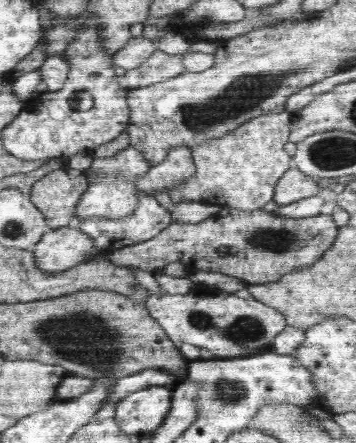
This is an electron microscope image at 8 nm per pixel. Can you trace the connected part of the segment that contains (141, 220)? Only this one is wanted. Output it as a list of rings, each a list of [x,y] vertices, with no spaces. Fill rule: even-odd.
[[[140,192],[138,195],[138,204],[135,211],[129,216],[124,216],[118,219],[89,219],[79,223],[79,230],[83,231],[92,238],[94,242],[94,249],[91,251],[89,260],[98,258],[108,259],[109,253],[114,253],[117,249],[140,243],[141,241],[148,241],[156,237],[163,229],[166,229],[171,223],[171,212],[166,210],[158,201],[152,196]]]

